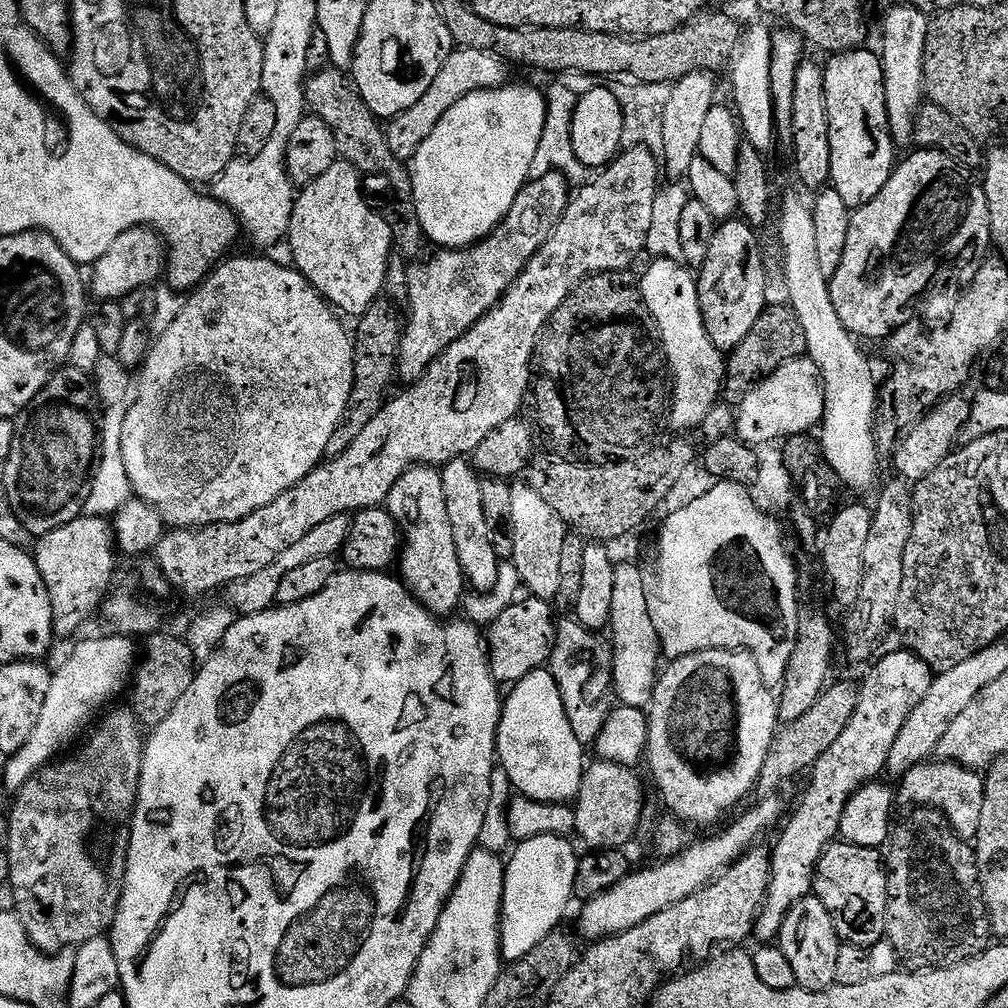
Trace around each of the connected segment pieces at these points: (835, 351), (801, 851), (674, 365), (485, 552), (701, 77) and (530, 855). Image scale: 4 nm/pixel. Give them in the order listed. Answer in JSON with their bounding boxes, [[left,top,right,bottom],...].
[[778,192,882,488],[754,651,934,942],[638,258,725,429],[440,459,502,593],[659,72,718,181],[500,836,580,962]]

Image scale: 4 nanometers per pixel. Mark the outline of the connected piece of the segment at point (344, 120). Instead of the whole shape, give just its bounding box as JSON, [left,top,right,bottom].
[304,66,412,202]

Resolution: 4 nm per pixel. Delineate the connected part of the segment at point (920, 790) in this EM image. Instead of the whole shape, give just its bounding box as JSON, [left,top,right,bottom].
[898,762,984,842]

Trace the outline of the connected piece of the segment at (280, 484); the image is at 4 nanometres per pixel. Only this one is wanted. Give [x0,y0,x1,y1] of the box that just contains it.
[122,256,354,530]

